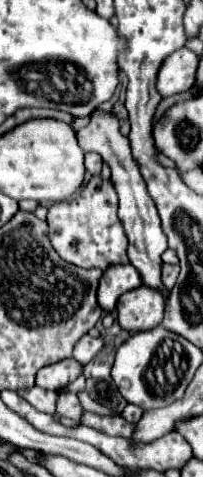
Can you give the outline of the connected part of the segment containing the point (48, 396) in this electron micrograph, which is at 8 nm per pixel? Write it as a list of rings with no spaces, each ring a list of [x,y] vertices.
[[[35,385],[31,391],[23,391],[19,395],[25,397],[35,409],[45,413],[55,413],[55,395],[59,395],[59,391],[49,391]]]

